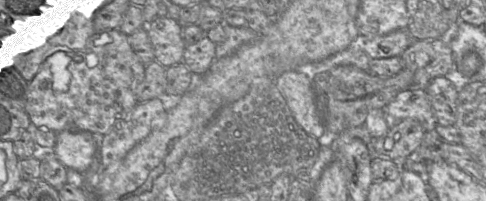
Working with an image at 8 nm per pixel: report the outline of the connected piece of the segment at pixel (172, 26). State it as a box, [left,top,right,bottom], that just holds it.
[147,16,187,68]

